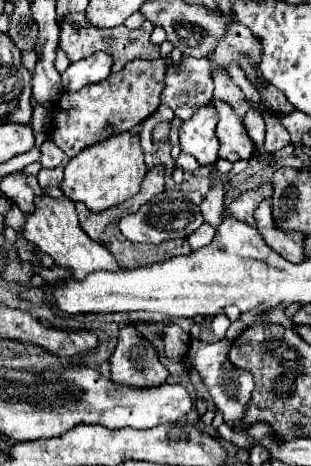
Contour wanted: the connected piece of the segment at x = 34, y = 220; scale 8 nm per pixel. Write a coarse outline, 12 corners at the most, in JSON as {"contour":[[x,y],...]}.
{"contour":[[47,195],[25,215],[23,237],[71,267],[119,271],[115,257],[87,237],[75,203]]}

